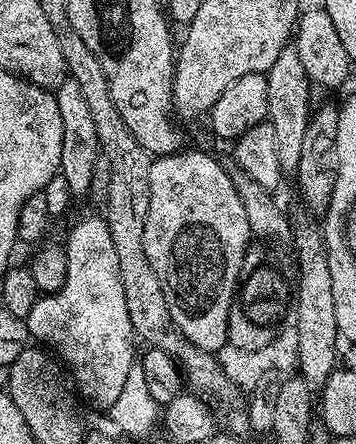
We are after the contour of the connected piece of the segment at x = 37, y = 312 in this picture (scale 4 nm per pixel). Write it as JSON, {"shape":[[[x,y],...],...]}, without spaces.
{"shape":[[[97,214],[79,220],[70,229],[69,240],[64,240],[63,246],[67,253],[67,281],[63,283],[63,289],[54,295],[42,294],[35,309],[31,309],[24,321],[29,326],[30,336],[59,356],[80,398],[93,407],[108,409],[115,405],[115,401],[119,401],[119,393],[123,393],[123,385],[127,385],[127,373],[131,373],[135,366],[135,336],[131,313],[127,313],[127,297],[123,297],[123,281],[119,281],[119,256],[115,253],[115,241],[111,241],[111,229],[105,218]]]}

